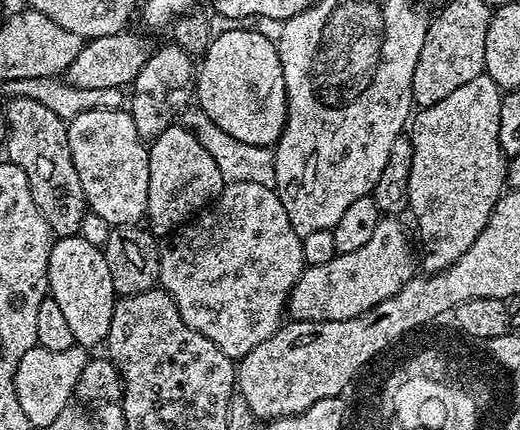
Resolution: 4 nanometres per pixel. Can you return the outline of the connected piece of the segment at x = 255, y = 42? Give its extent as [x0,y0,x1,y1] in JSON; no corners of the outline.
[194,29,287,146]

